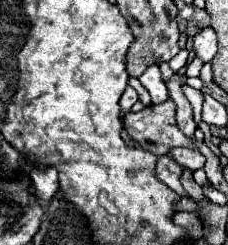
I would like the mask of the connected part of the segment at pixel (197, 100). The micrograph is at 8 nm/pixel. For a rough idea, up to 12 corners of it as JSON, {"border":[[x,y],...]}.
{"border":[[186,82],[183,92],[192,105],[195,122],[202,121],[203,94]]}

